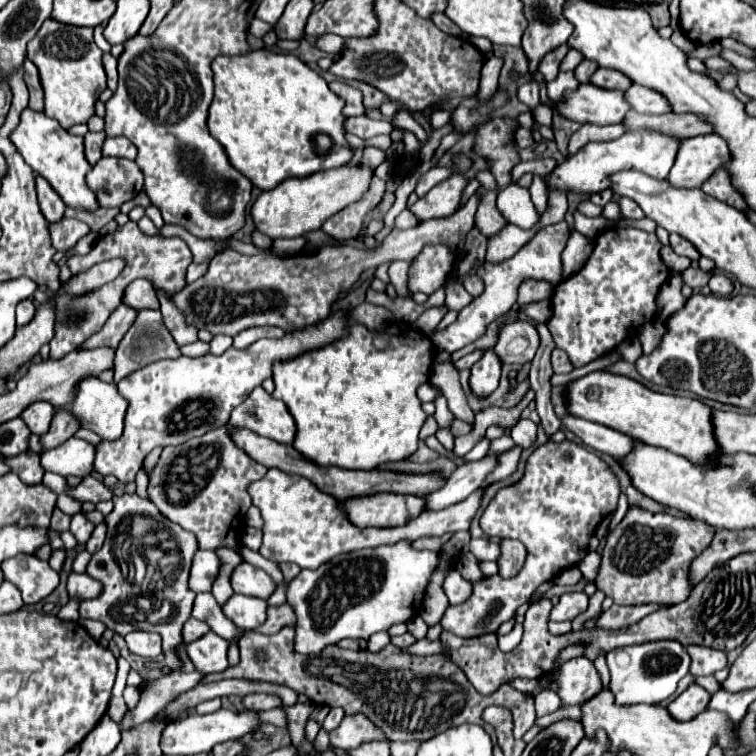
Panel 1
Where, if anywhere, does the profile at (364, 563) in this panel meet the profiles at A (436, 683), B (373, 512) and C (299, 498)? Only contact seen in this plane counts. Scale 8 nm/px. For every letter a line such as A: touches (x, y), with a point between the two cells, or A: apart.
A: touches (307, 653)
B: apart
C: touches (357, 550)

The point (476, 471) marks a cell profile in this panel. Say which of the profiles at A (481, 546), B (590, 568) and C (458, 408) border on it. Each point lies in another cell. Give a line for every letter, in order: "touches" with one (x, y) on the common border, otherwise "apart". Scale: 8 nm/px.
A: apart
B: apart
C: apart

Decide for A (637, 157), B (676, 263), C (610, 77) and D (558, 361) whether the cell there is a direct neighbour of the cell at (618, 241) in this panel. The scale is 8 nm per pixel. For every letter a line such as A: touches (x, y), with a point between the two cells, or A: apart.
A: apart
B: touches (663, 260)
C: apart
D: touches (567, 355)

